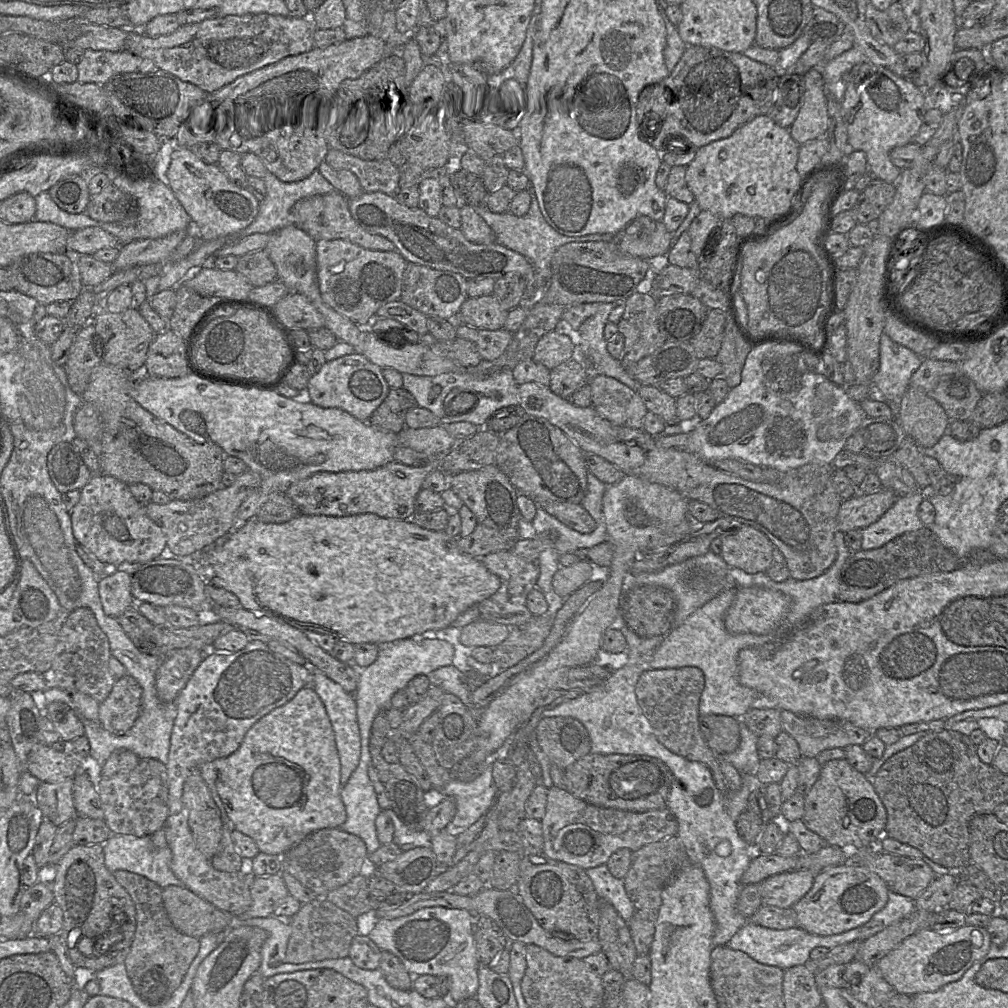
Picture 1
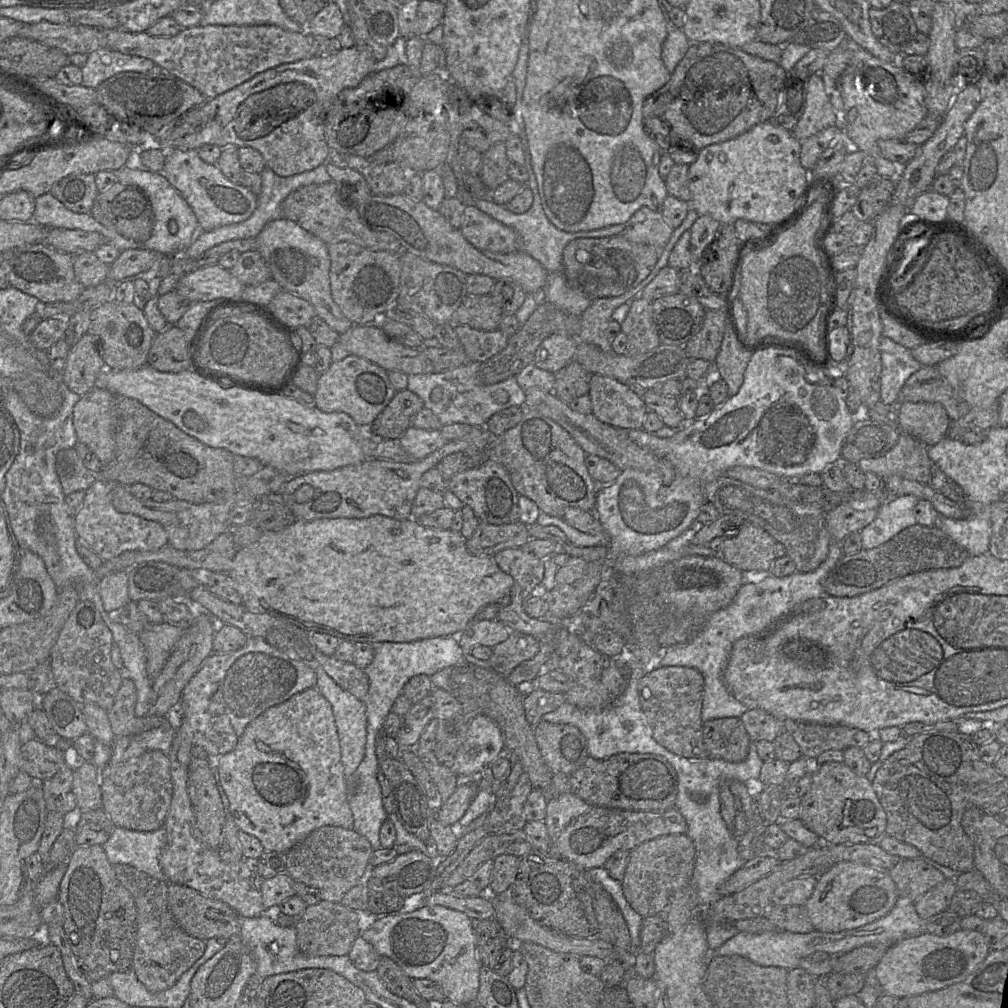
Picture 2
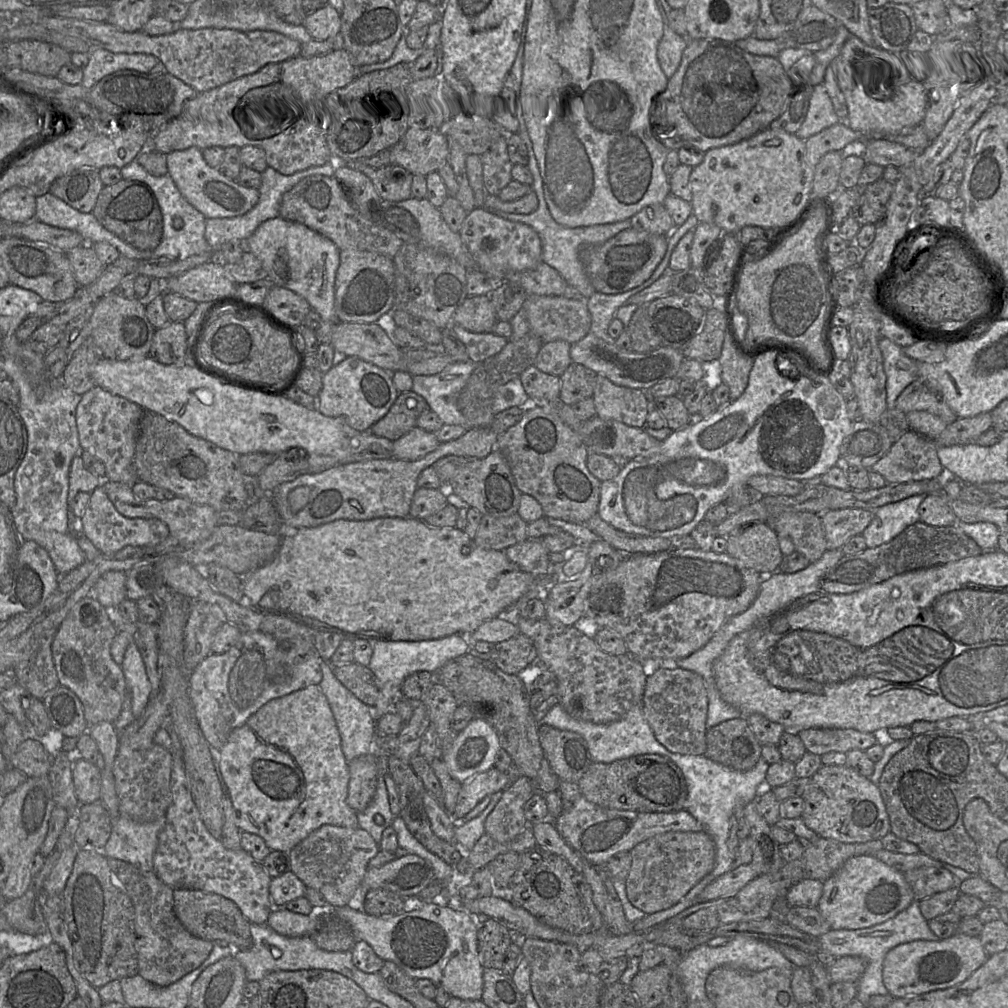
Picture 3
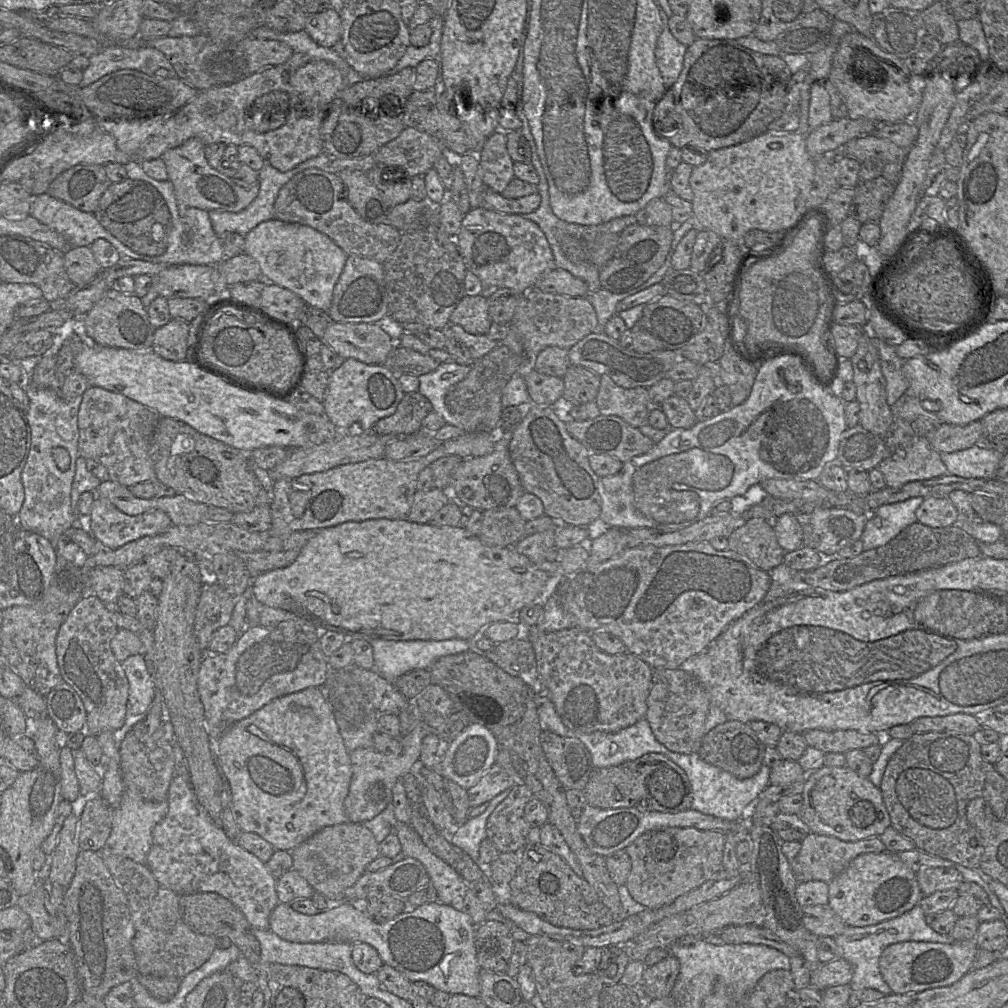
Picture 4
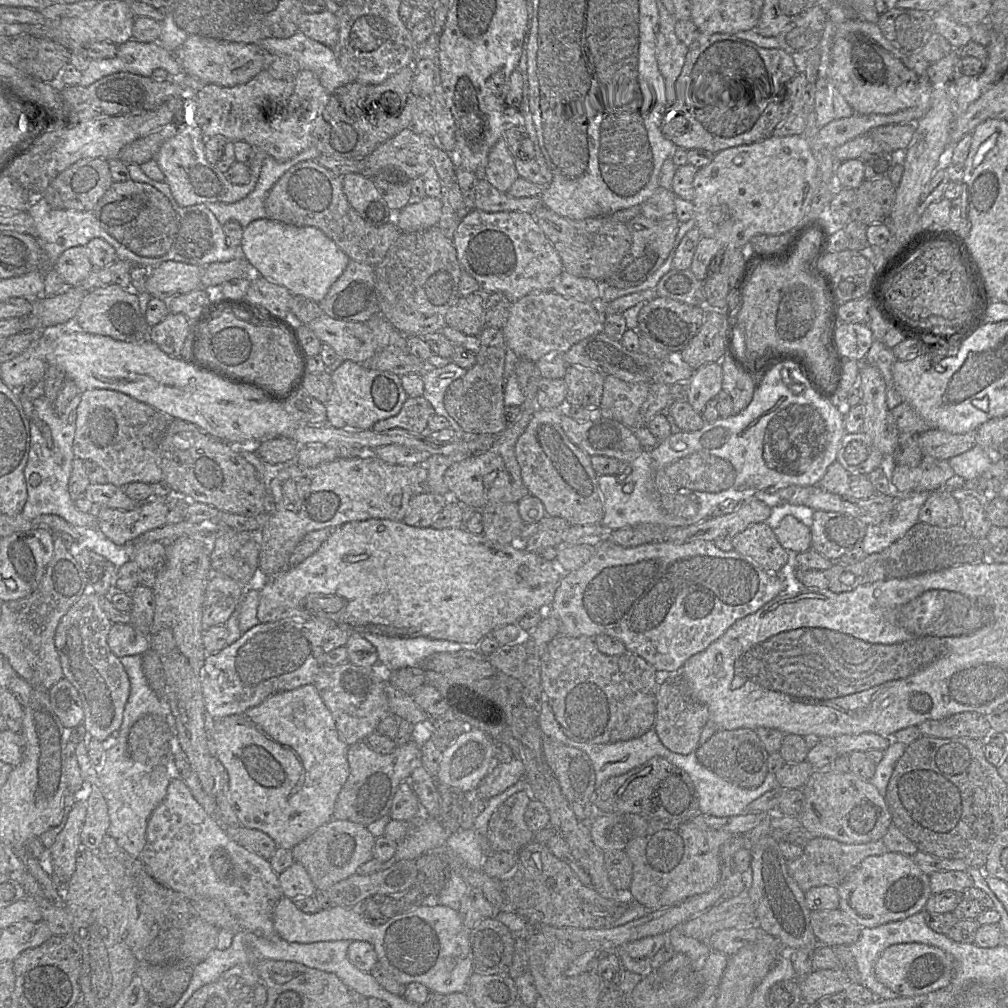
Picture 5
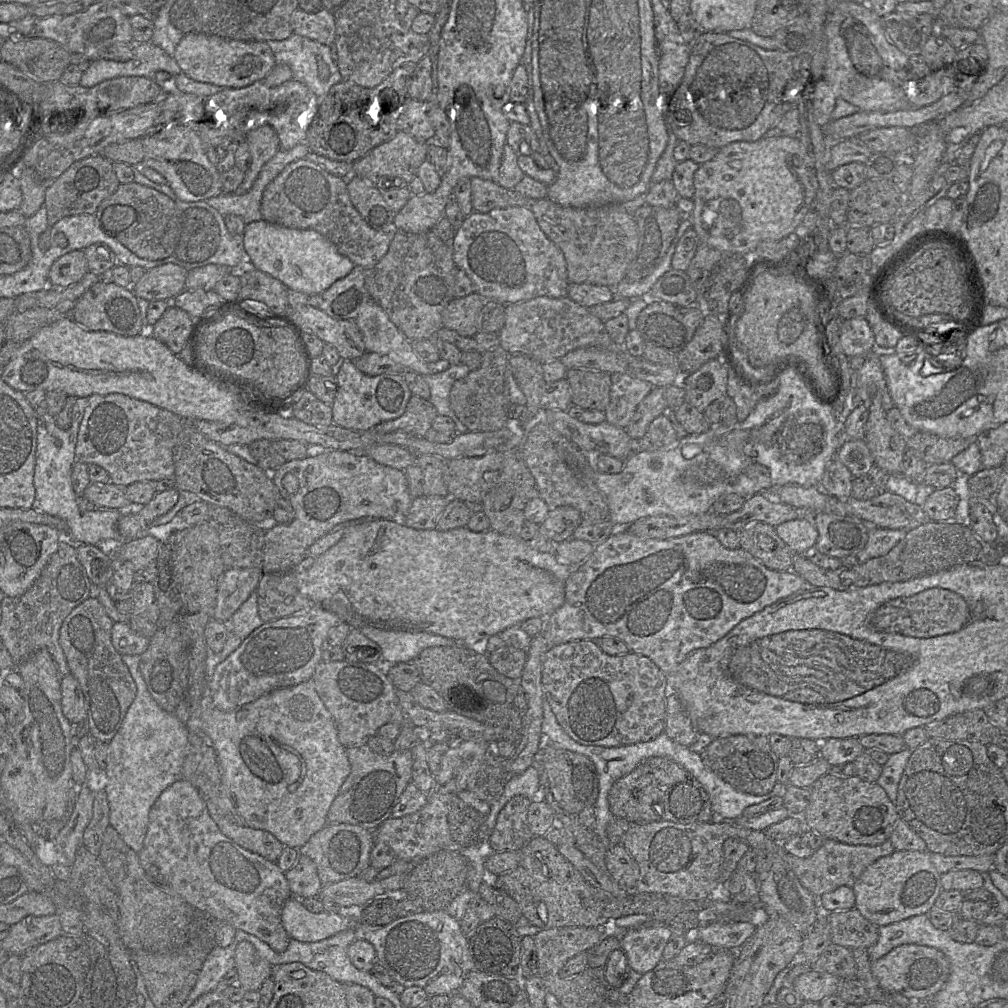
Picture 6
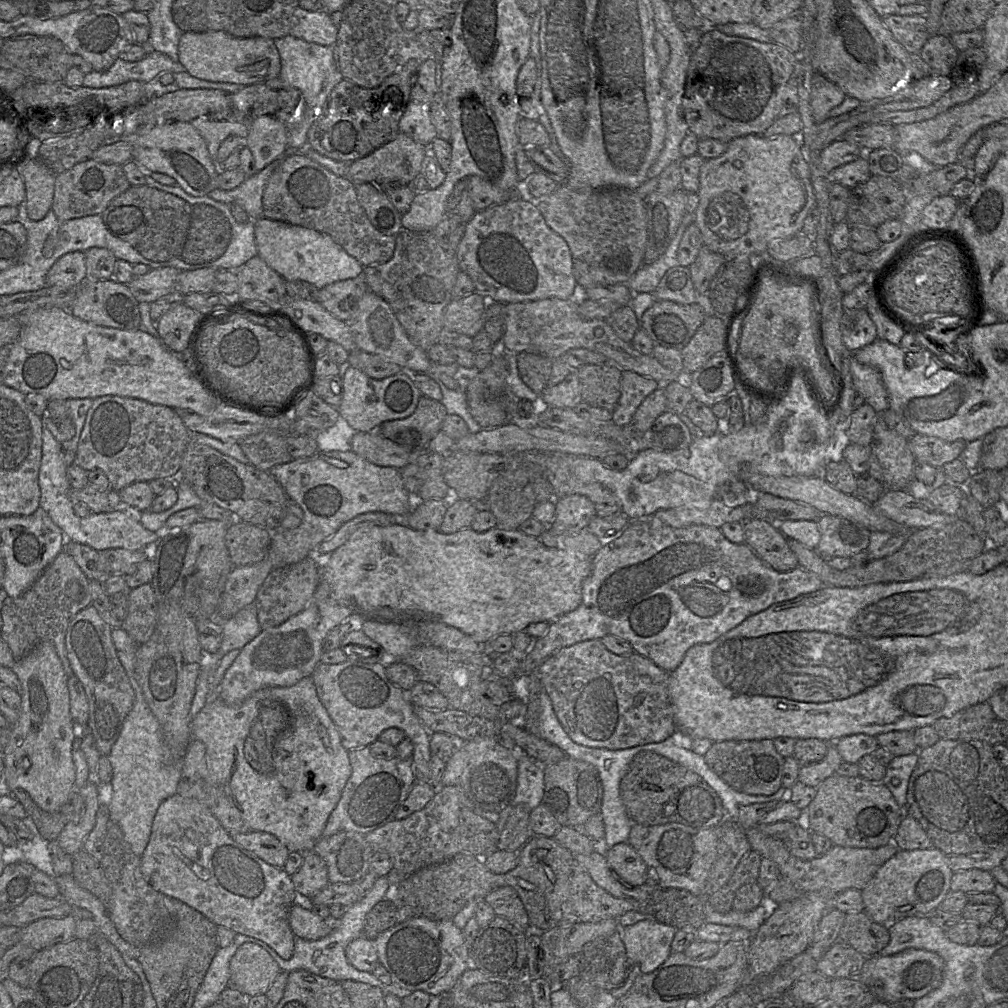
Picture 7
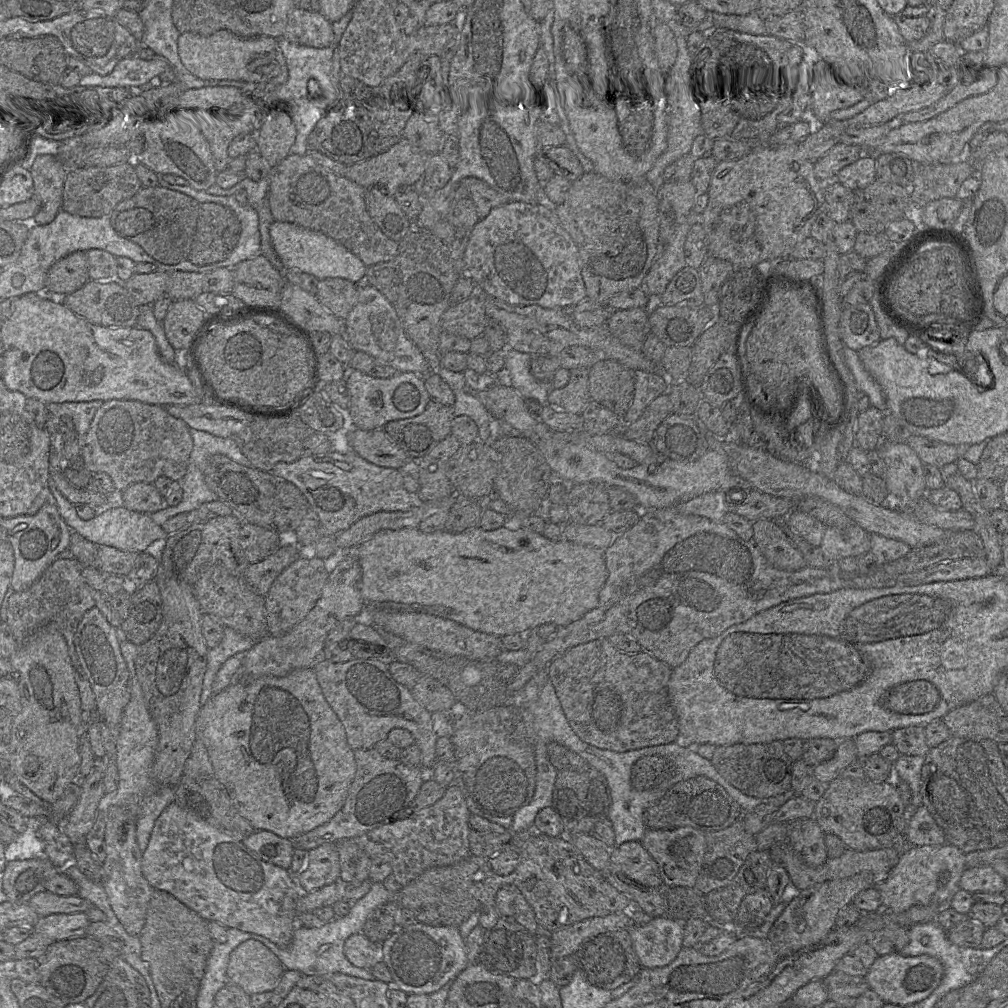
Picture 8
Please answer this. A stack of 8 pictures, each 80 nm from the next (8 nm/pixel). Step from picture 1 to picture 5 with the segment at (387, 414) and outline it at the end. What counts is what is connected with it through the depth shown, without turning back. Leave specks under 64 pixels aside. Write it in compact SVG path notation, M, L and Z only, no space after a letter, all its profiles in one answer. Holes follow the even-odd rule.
M423 396L407 397L397 415L376 422L372 430L384 432L401 428L415 434L423 434L428 432L428 419L434 414L433 406Z

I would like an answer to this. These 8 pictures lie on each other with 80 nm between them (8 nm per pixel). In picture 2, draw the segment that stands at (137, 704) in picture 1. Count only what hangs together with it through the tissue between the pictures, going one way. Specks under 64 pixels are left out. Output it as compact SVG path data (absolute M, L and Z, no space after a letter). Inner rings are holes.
M124 676L116 694L114 704L111 709L107 711L111 729L116 738L138 735L157 728L165 722L165 716L146 715L144 717L136 717L136 702L136 687L130 678Z

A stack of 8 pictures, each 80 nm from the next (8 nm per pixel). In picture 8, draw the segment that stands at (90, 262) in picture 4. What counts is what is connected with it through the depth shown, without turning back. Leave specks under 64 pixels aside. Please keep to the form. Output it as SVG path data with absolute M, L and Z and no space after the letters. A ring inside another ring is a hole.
M76 251L54 262L46 273L45 289L50 295L68 295L89 279L85 252Z

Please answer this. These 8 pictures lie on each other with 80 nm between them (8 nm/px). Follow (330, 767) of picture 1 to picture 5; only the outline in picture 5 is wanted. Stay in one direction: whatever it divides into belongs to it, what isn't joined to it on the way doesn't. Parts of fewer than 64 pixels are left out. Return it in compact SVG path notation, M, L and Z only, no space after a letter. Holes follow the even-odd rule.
M314 684L277 692L259 705L251 707L242 713L213 719L209 738L215 743L215 756L227 771L229 777L229 802L241 826L262 831L269 835L278 847L292 850L294 846L313 834L320 826L333 819L335 803L350 773L347 754L349 746L339 738L335 720Z

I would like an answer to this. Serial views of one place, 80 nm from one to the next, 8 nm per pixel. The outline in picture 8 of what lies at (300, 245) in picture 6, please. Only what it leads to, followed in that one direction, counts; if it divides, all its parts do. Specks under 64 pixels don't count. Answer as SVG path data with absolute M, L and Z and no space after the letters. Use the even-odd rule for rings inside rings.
M274 221L269 227L269 234L284 269L295 269L318 280L341 278L356 285L364 283L367 267L363 262L343 245L323 233L288 222Z

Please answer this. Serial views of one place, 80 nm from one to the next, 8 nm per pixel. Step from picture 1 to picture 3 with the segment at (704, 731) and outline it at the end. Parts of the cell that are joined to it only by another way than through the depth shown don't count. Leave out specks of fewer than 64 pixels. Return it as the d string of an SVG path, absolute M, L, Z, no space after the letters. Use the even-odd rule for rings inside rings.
M746 717L729 719L721 722L706 731L706 751L704 756L710 760L724 765L730 769L736 771L748 771L751 770L761 758L762 745L757 740L753 731L751 730Z

